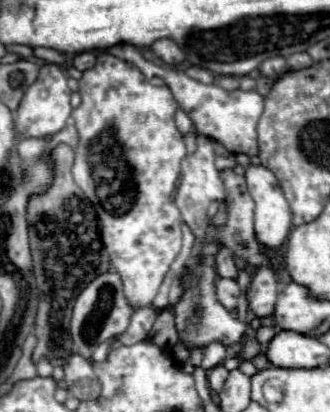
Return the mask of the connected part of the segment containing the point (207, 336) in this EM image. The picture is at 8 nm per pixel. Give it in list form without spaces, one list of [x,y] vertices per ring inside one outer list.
[[[193,251],[189,263],[181,271],[181,297],[173,305],[175,315],[175,329],[179,335],[179,341],[191,351],[195,347],[207,347],[211,341],[219,341],[223,345],[233,345],[243,337],[243,331],[247,329],[247,323],[241,323],[227,313],[227,309],[215,299],[215,279],[217,269],[213,259],[197,257],[197,251]]]

